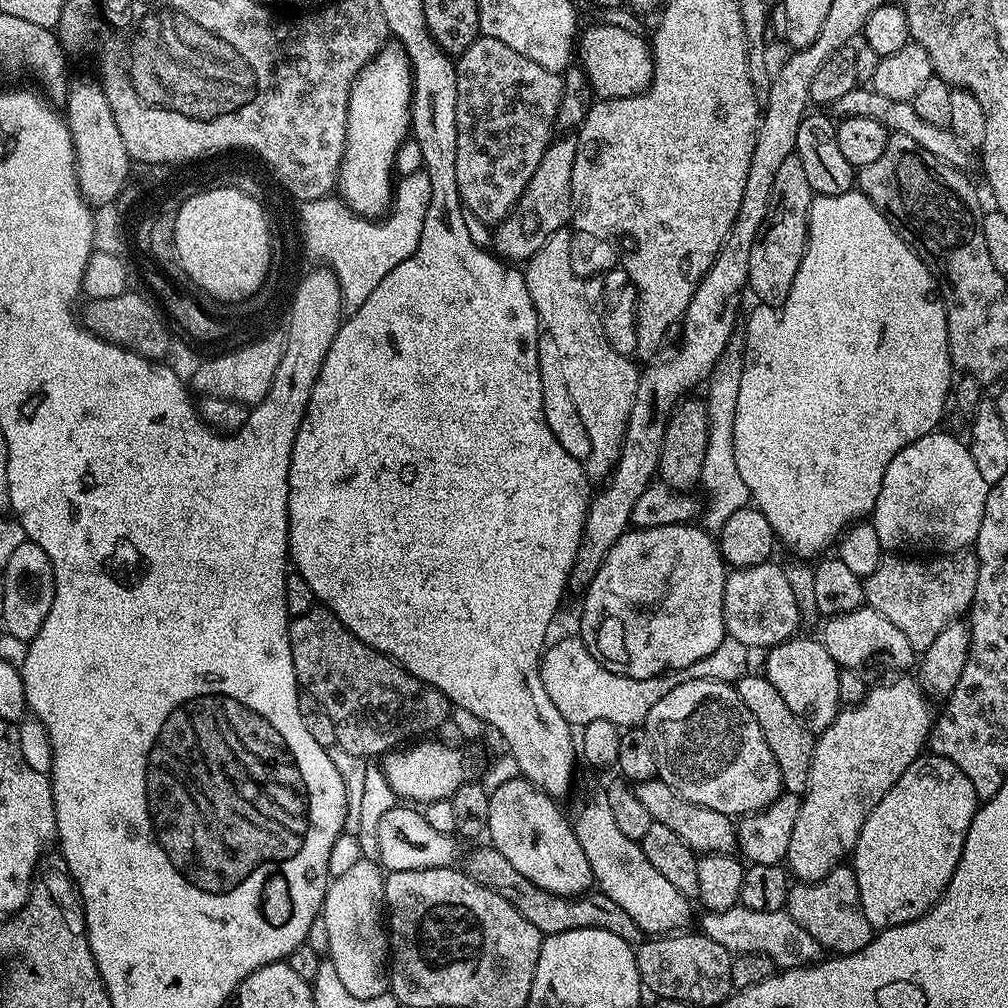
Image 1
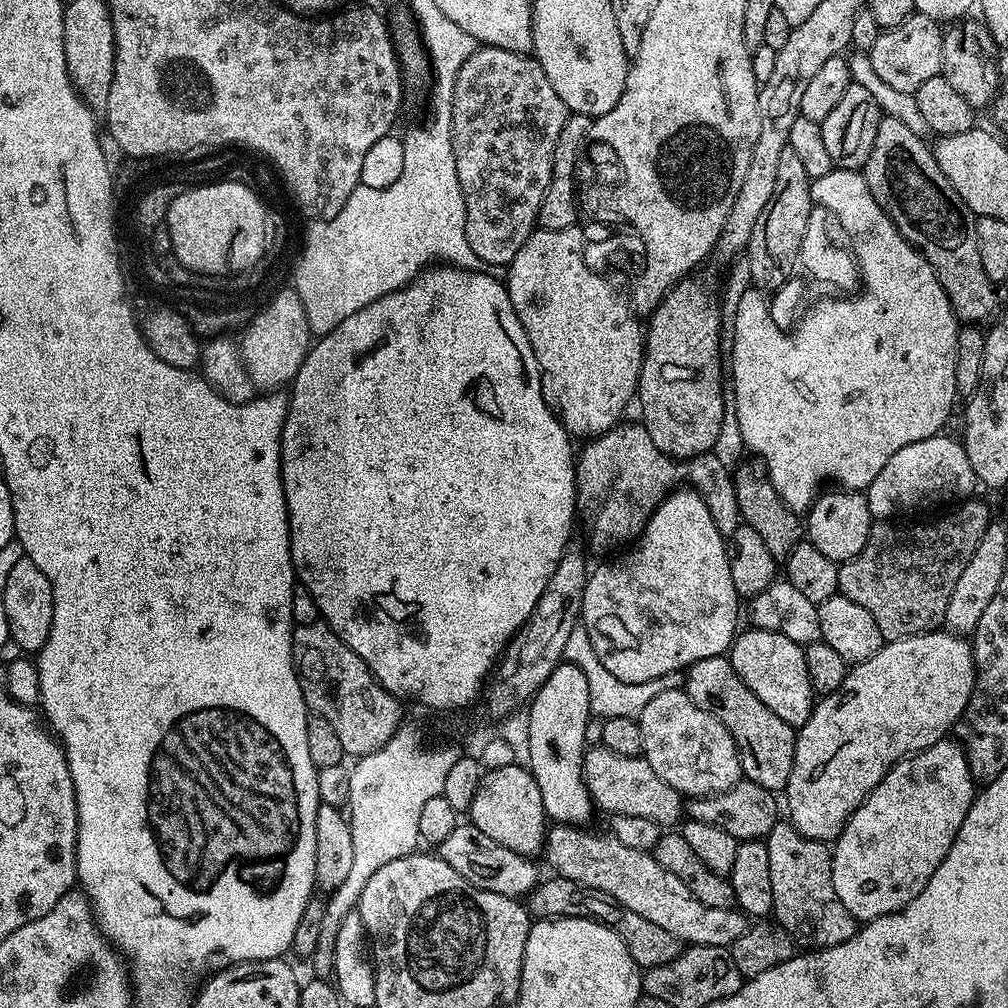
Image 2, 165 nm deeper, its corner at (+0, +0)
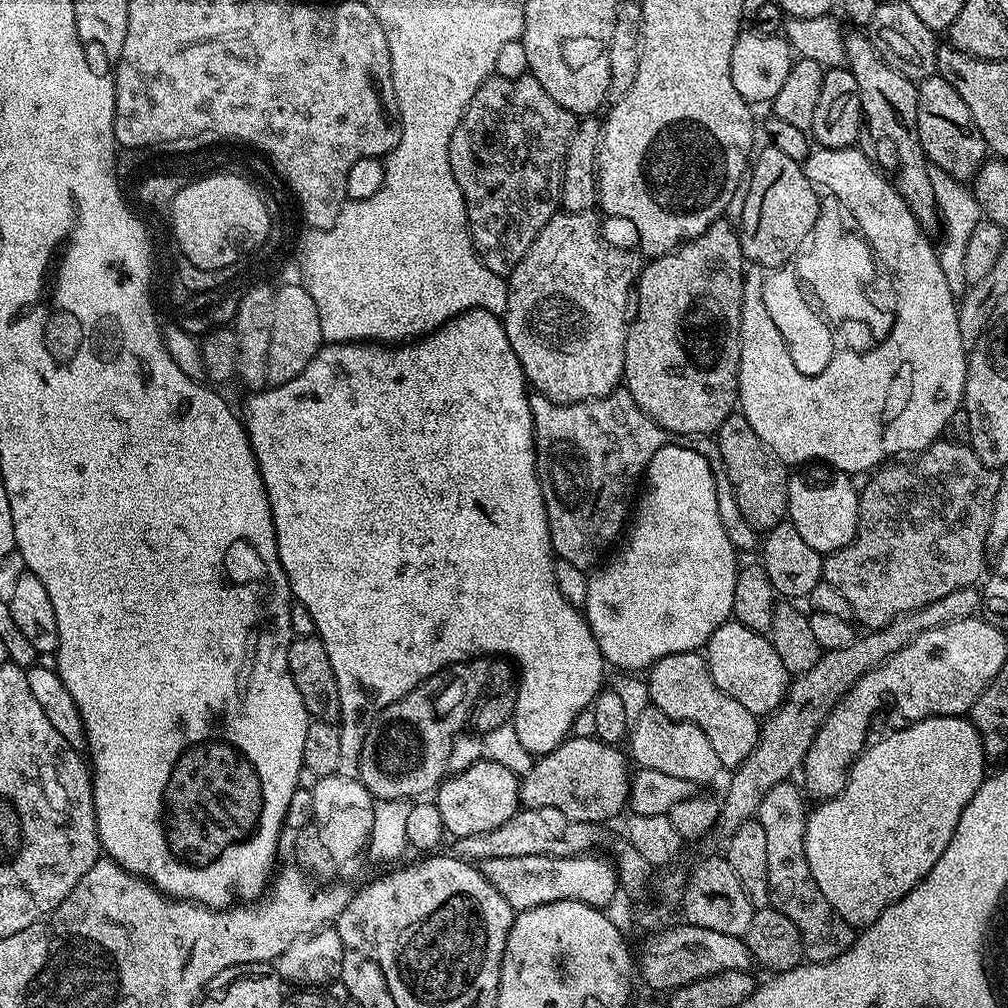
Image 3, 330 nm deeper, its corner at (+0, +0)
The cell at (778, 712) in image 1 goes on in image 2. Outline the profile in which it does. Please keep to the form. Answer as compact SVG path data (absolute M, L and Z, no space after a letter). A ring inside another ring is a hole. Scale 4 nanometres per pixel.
M723 655L694 662L686 669L683 691L688 693L694 706L714 714L714 718L730 730L744 771L743 779L771 792L783 793L794 766L797 729L782 722L782 718L778 718L778 714L774 714L774 710L770 710L770 706L742 682L742 678L738 678L731 659Z

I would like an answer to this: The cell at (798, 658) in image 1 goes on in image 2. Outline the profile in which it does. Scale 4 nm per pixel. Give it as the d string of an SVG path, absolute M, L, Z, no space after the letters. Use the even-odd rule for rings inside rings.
M749 627L732 641L730 659L738 678L782 718L791 728L799 730L810 718L814 707L814 693L810 674L806 668L804 648L798 642L786 638L786 634L774 634L770 630Z

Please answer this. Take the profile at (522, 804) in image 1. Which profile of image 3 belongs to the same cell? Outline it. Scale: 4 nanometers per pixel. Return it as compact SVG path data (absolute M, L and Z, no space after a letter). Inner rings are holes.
M482 759L474 762L470 770L449 775L435 789L434 803L438 814L442 814L442 826L449 837L486 834L486 830L498 830L502 822L510 822L510 818L520 811L519 790L520 780L510 770L506 770L506 766Z

